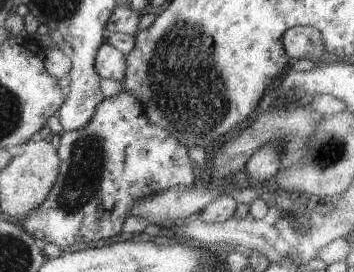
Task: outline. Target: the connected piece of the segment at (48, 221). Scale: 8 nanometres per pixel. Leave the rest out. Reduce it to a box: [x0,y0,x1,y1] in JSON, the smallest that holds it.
[23,90,197,250]

